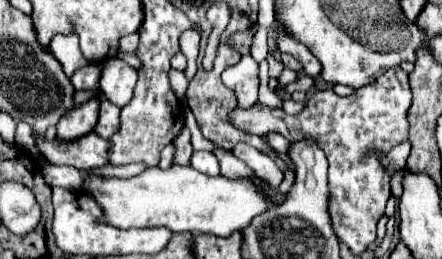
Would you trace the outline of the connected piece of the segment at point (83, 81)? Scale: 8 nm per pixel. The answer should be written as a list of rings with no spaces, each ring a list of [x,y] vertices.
[[[92,63],[92,65],[78,69],[70,77],[70,81],[76,89],[94,89],[100,83],[100,75],[102,75],[102,63]]]

